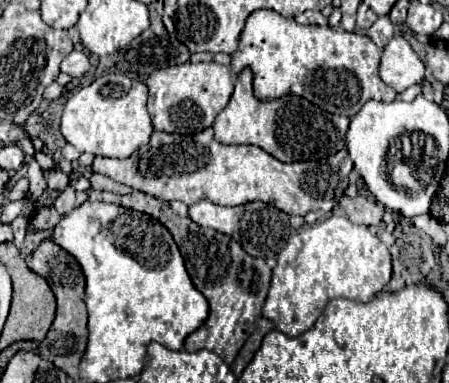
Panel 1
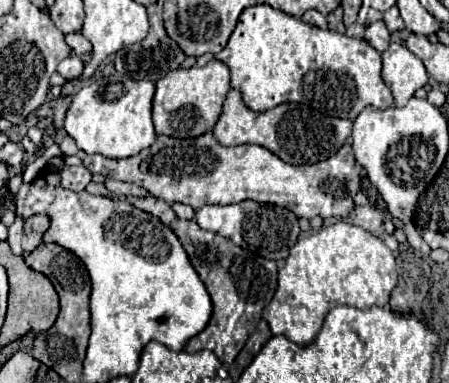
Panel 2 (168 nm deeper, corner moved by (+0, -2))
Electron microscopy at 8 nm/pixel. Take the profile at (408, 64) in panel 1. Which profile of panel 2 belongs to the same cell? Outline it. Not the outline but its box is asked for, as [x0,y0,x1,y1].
[381,42,427,106]

